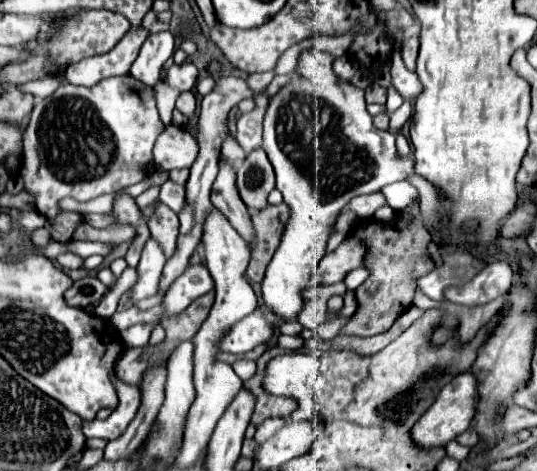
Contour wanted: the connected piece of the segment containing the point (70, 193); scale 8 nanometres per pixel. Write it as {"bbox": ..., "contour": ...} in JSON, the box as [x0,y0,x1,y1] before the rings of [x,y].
{"bbox":[20,75,164,221],"contour":[[[132,75],[108,77],[94,87],[60,85],[50,97],[38,101],[30,113],[30,121],[24,131],[20,167],[24,189],[34,197],[36,211],[52,221],[62,213],[62,207],[58,203],[64,197],[72,197],[84,203],[104,193],[116,193],[148,177],[156,169],[152,149],[162,131],[164,125],[158,115],[154,89]]]}

